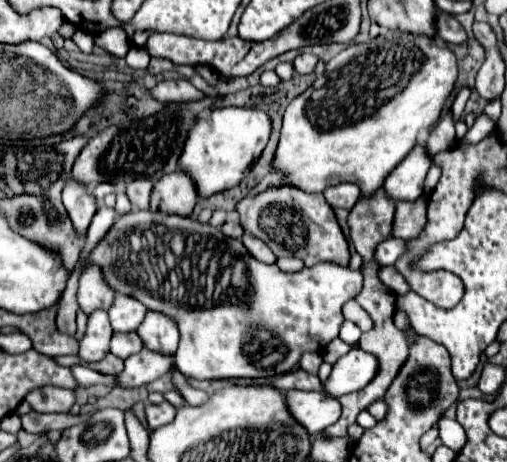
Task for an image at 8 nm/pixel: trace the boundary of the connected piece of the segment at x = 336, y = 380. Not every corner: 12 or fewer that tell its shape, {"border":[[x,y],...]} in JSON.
{"border":[[352,348],[334,364],[328,394],[358,392],[374,380],[380,362]]}

